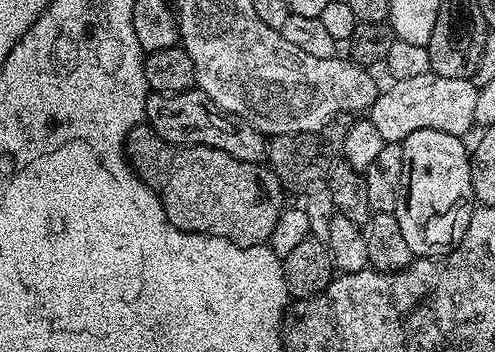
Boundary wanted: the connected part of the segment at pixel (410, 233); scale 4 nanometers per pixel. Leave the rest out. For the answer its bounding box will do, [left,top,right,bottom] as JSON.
[396,128,475,258]

